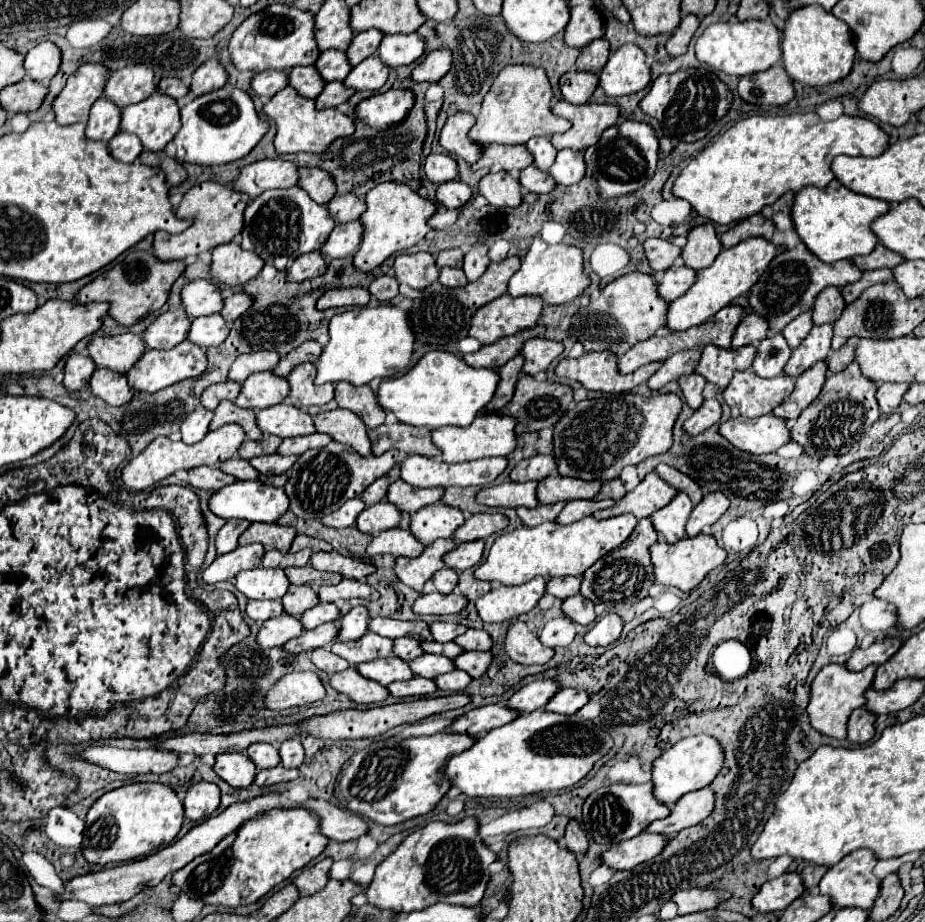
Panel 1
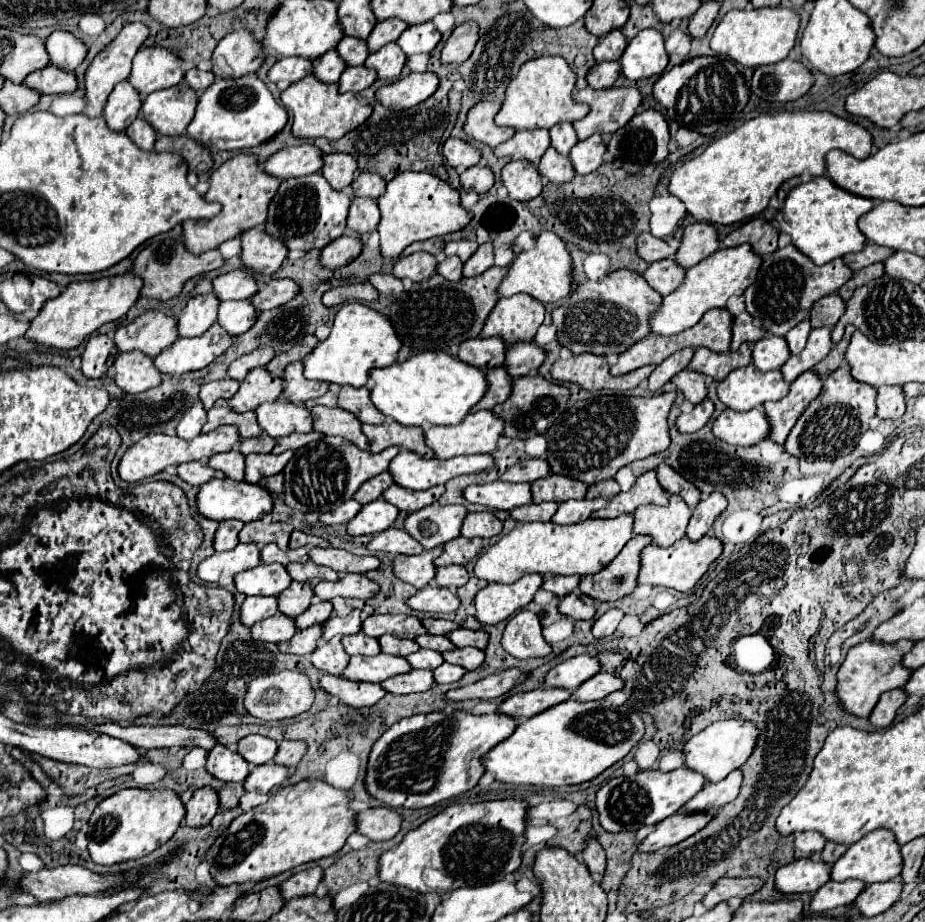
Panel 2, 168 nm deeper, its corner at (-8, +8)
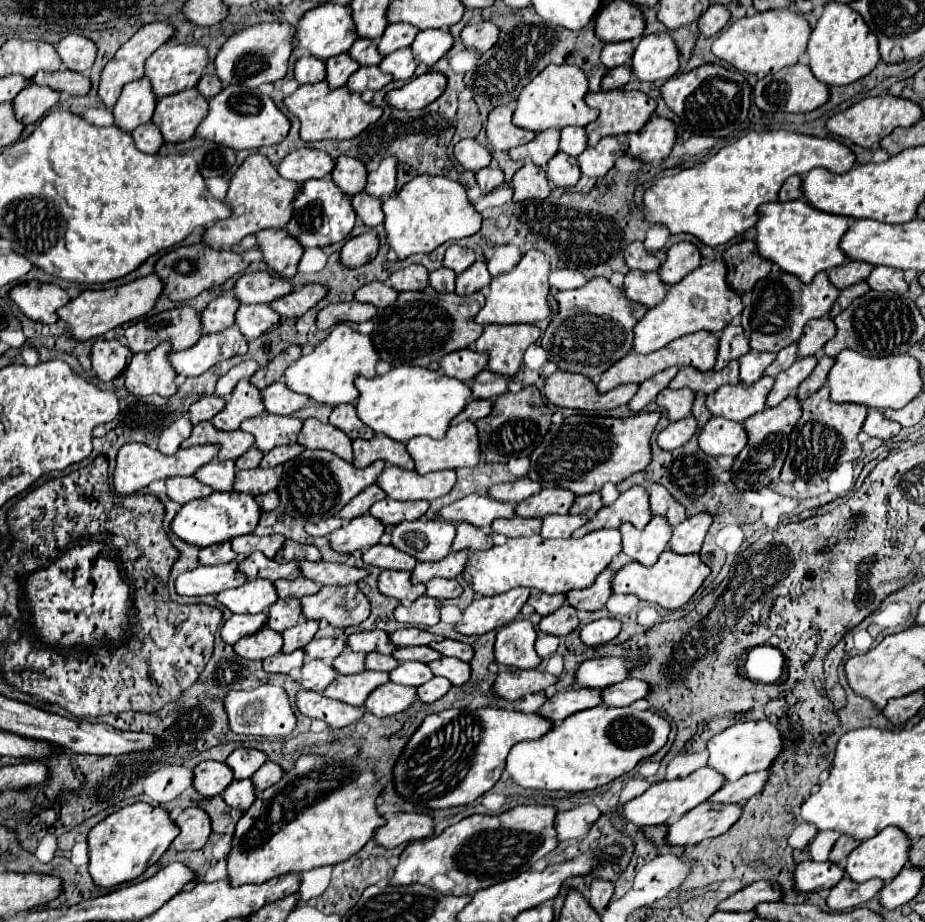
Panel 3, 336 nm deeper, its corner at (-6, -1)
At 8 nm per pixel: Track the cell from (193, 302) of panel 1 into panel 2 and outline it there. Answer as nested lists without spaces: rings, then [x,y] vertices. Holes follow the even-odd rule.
[[[240,268],[214,278],[214,294],[218,300],[248,300],[258,292],[254,272]]]

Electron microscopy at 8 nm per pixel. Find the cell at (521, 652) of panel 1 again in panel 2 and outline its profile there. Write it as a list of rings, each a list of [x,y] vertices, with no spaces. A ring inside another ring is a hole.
[[[522,610],[508,620],[502,636],[502,648],[516,658],[538,658],[552,652],[550,644],[542,636],[538,616],[530,610]]]

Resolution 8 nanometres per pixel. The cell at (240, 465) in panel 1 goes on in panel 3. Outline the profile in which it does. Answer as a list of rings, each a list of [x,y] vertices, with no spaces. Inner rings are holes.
[[[210,461],[204,467],[200,467],[194,477],[206,485],[210,485],[216,491],[232,491],[234,479],[236,479],[236,467],[234,461]]]

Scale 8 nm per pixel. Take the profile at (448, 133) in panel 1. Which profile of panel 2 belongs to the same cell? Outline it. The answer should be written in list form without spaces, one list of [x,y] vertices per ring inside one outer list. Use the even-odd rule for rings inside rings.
[[[484,100],[484,102],[476,104],[476,106],[468,112],[468,120],[466,120],[466,124],[464,124],[464,132],[466,132],[470,138],[488,144],[490,148],[496,148],[498,144],[506,142],[508,138],[514,136],[516,130],[514,130],[514,128],[496,126],[496,122],[494,122],[496,112],[500,112],[500,102]]]

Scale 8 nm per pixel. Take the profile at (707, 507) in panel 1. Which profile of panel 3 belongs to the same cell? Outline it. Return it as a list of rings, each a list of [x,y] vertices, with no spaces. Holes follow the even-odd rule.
[[[706,511],[688,517],[684,523],[674,527],[674,535],[670,539],[668,549],[672,549],[674,553],[682,553],[682,555],[698,553],[702,549],[710,523],[712,523],[712,515]]]

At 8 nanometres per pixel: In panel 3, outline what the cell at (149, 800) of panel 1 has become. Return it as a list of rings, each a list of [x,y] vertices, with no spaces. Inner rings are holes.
[[[134,803],[118,809],[116,813],[102,819],[88,833],[88,855],[90,855],[90,875],[100,887],[114,887],[142,875],[148,865],[156,863],[170,843],[178,837],[178,825],[170,819],[168,811],[162,807],[152,807],[148,803]]]

